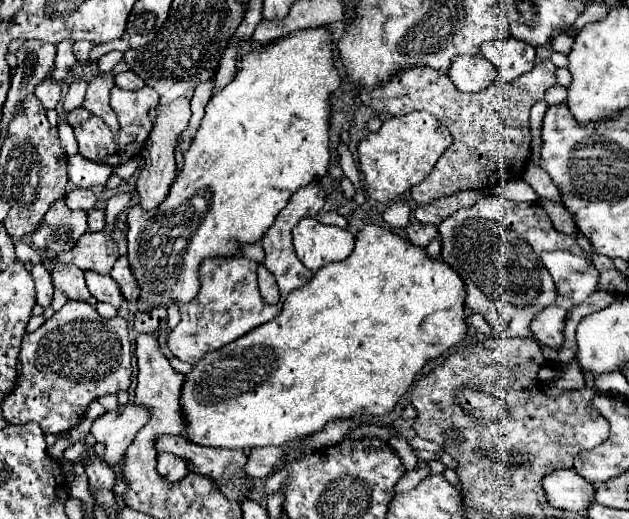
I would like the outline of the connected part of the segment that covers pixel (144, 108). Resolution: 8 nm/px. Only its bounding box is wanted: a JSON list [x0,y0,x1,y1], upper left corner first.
[73,86,159,166]

